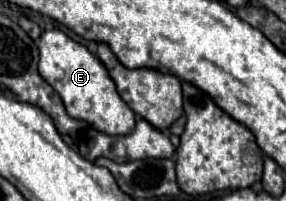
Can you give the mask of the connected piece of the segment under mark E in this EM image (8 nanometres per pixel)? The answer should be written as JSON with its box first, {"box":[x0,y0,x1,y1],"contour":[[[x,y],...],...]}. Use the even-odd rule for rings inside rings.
{"box":[40,30,136,134],"contour":[[[46,30],[40,38],[40,76],[60,94],[66,112],[84,120],[104,134],[130,134],[136,124],[134,112],[118,96],[114,82],[110,80],[102,62],[88,52],[86,46],[68,38],[62,30]]]}

